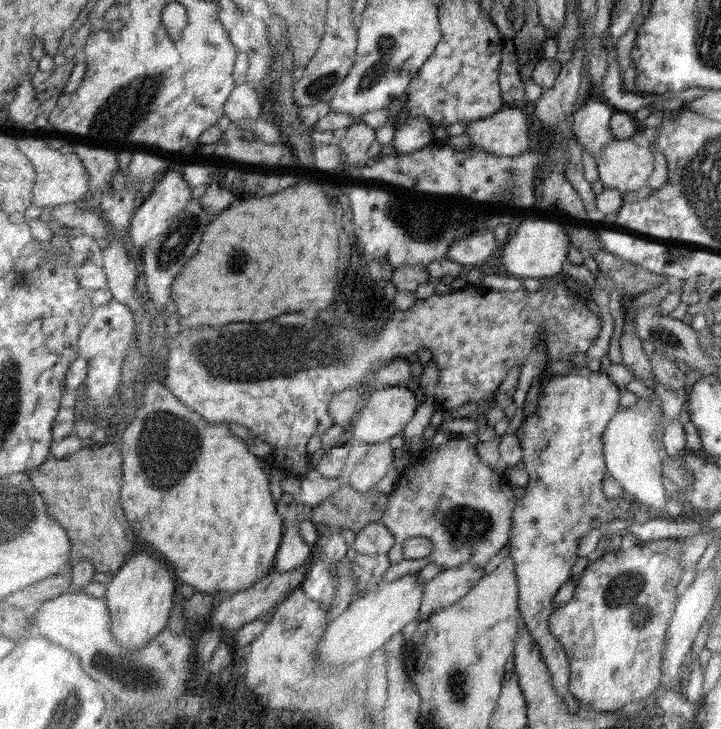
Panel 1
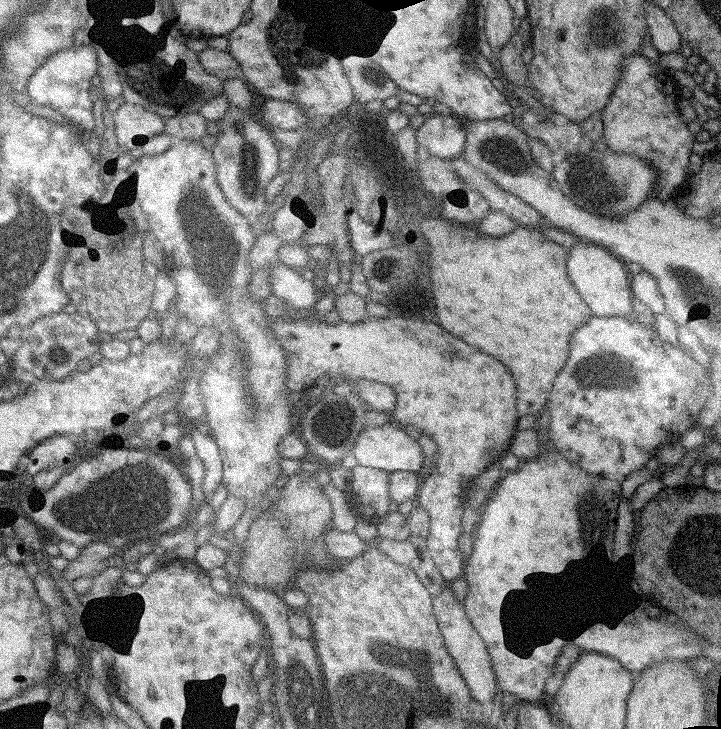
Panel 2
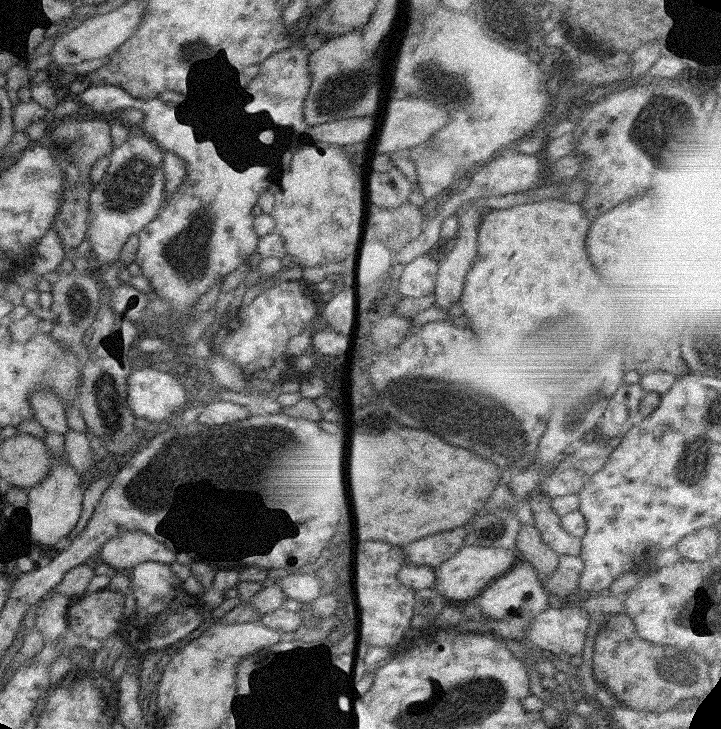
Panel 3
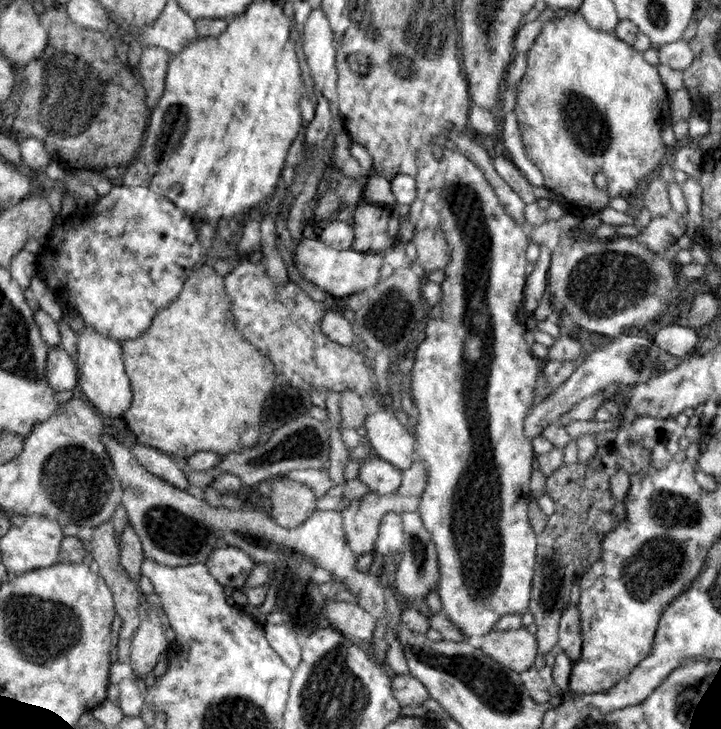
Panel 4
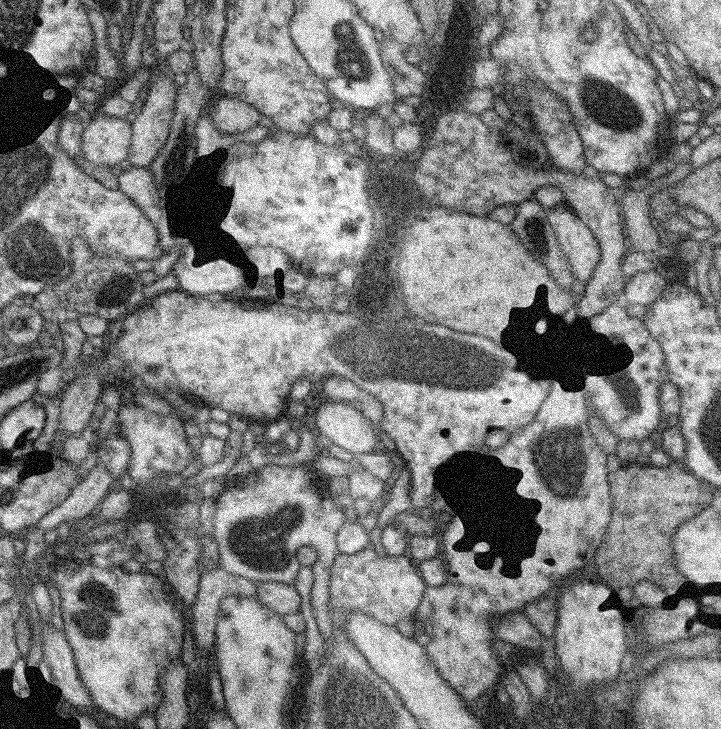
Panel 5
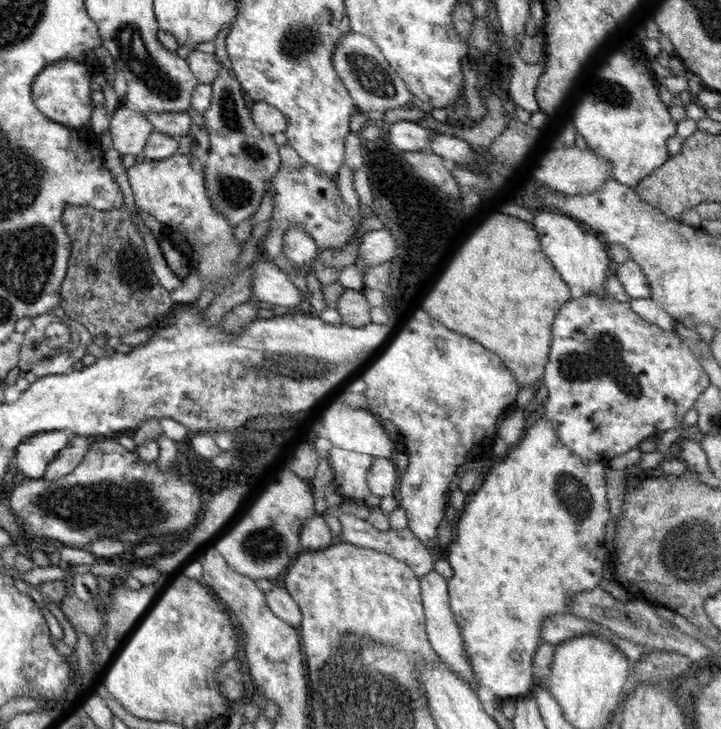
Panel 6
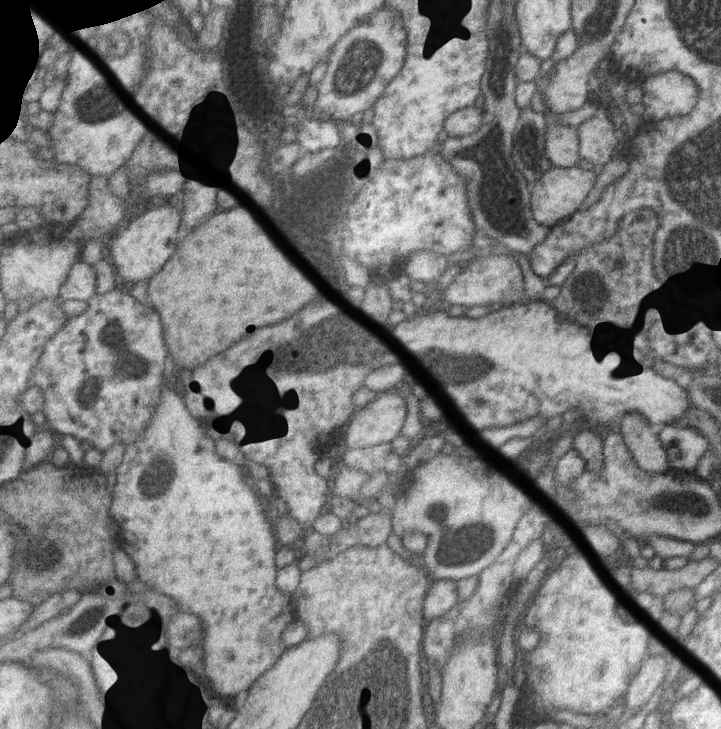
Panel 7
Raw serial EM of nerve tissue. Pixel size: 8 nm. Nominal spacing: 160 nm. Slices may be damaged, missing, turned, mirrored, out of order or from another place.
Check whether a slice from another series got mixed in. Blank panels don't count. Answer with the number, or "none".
none

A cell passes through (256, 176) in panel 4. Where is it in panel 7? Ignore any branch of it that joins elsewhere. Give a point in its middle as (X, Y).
(188, 521)

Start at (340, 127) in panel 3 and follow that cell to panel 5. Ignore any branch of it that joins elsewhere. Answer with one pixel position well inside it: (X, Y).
(282, 598)

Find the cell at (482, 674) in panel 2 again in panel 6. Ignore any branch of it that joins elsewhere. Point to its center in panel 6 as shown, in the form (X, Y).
(444, 636)

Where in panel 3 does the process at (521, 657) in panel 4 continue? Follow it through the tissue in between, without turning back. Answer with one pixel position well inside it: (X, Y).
(22, 459)

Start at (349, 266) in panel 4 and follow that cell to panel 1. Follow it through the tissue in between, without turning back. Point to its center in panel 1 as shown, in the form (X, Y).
(389, 410)

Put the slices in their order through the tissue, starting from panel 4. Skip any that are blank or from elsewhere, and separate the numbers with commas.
4, 2, 6, 7, 5, 1, 3

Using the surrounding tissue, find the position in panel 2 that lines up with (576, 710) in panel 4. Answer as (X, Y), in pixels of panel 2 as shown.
(69, 80)

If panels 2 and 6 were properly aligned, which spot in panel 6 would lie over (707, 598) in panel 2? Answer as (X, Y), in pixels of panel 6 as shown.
(702, 594)

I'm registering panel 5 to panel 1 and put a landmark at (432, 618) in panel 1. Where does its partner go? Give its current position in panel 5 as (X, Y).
(288, 621)

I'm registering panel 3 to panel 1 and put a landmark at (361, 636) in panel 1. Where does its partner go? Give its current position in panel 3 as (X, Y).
(434, 105)

